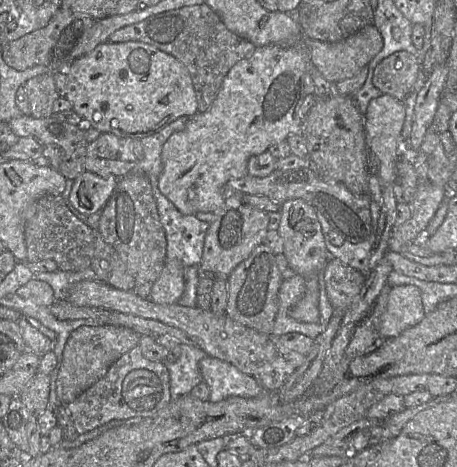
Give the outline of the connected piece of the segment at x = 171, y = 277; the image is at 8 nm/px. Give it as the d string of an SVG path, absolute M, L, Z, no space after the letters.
M166 260L159 278L152 286L150 299L162 305L178 303L185 290L184 269L179 260Z

